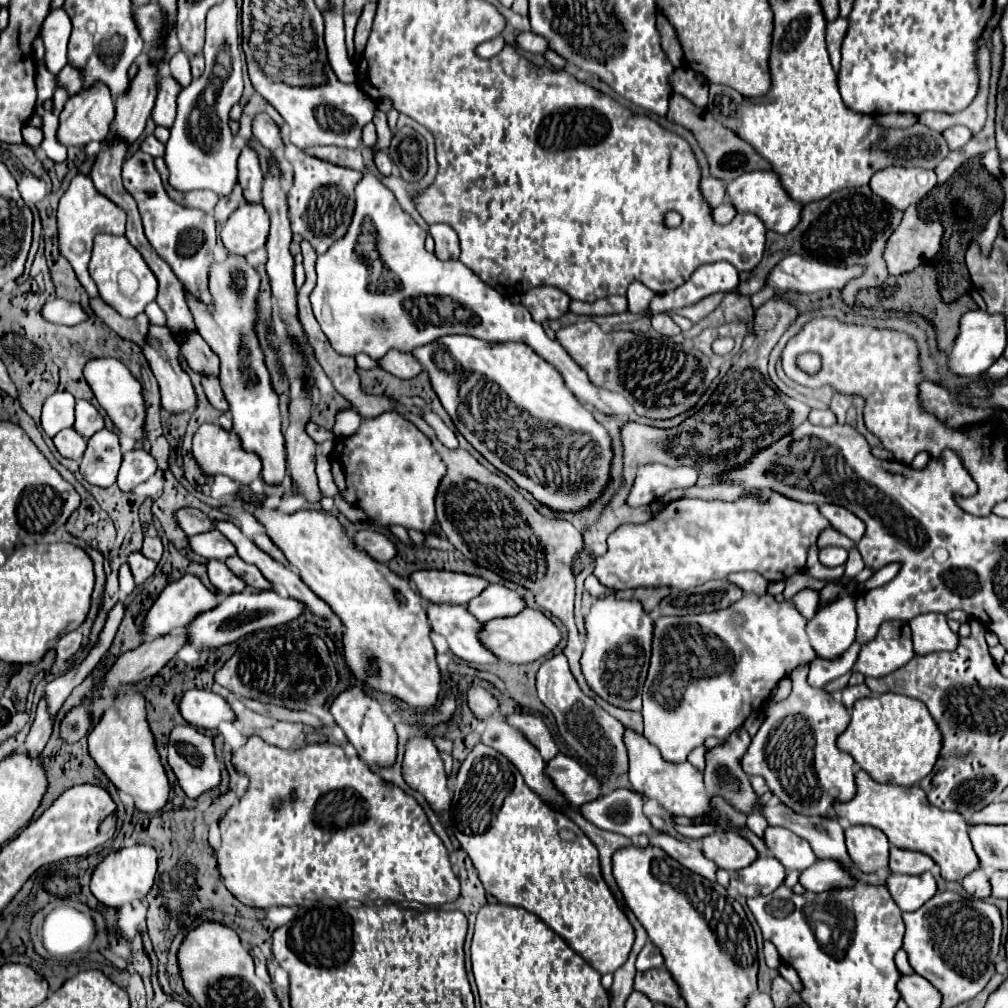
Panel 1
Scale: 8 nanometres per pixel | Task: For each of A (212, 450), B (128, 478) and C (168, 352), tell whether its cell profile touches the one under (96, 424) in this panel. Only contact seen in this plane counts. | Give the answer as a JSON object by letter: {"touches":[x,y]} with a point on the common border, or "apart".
{"A":"apart","B":"apart","C":"apart"}

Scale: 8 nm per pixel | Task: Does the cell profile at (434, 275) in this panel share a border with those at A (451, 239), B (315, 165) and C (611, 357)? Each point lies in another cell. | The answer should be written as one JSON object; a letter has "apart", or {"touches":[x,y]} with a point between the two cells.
{"A":{"touches":[443,260]},"B":{"touches":[351,219]},"C":{"touches":[575,361]}}

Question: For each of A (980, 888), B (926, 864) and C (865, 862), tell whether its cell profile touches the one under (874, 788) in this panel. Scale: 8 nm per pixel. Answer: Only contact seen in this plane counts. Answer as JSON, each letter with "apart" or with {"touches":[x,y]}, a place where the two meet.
{"A":{"touches":[968,874]},"B":{"touches":[918,851]},"C":{"touches":[875,828]}}

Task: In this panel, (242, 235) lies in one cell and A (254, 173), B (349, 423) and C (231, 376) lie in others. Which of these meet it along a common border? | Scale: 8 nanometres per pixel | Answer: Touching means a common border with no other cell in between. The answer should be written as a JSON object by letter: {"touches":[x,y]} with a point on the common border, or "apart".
{"A":{"touches":[251,201]},"B":"apart","C":{"touches":[235,253]}}

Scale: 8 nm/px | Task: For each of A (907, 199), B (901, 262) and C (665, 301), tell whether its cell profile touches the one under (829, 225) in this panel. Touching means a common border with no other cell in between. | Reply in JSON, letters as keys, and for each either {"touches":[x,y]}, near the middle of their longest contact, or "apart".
{"A":{"touches":[883,199]},"B":{"touches":[886,242]},"C":{"touches":[738,282]}}

